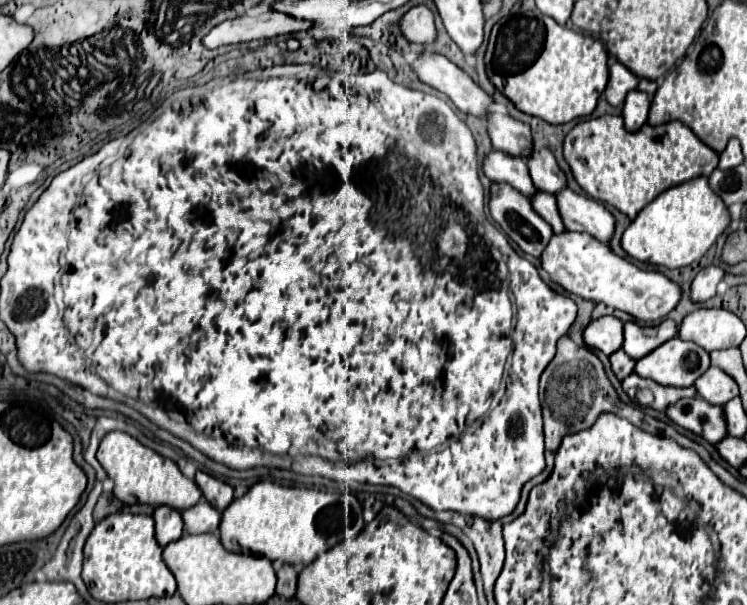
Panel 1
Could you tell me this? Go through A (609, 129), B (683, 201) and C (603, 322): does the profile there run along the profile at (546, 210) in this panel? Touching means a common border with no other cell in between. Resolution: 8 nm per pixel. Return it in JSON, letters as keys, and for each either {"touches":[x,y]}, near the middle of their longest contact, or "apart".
{"A":"apart","B":"apart","C":"apart"}

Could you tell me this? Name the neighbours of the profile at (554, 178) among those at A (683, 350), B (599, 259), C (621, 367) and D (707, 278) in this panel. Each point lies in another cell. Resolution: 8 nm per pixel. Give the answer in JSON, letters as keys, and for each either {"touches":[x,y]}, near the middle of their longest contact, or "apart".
{"A":"apart","B":"apart","C":"apart","D":"apart"}

